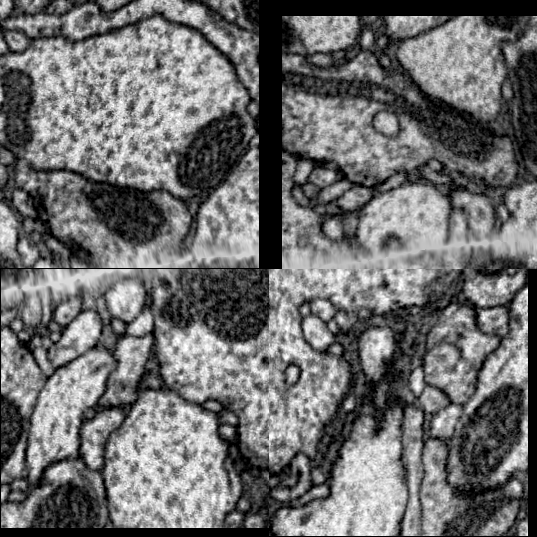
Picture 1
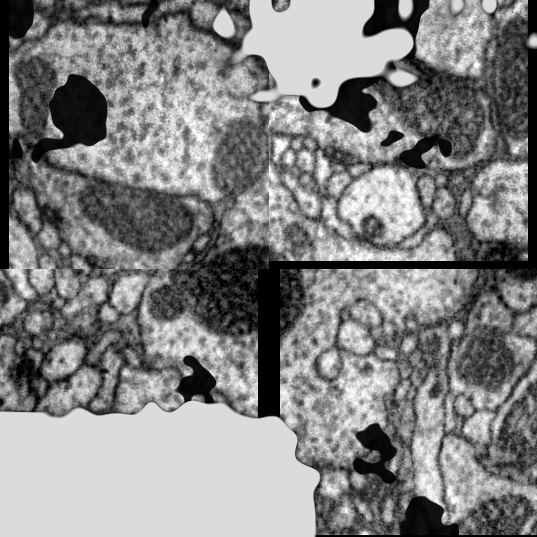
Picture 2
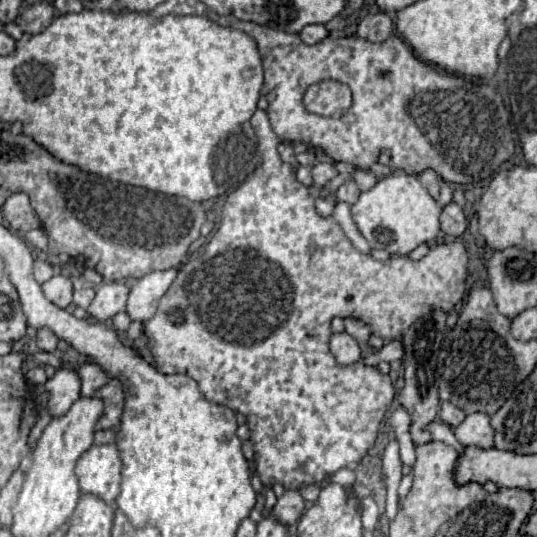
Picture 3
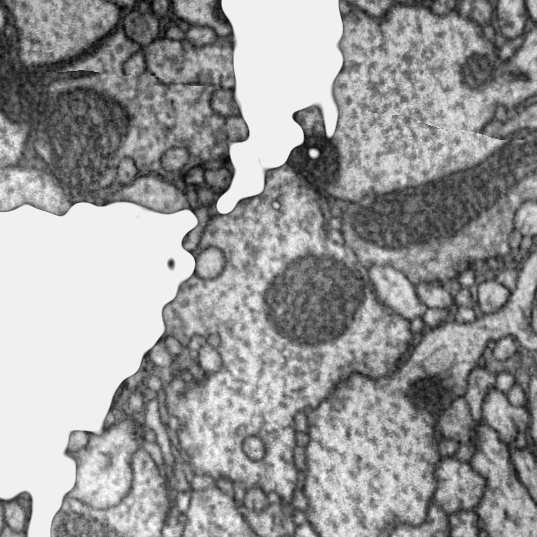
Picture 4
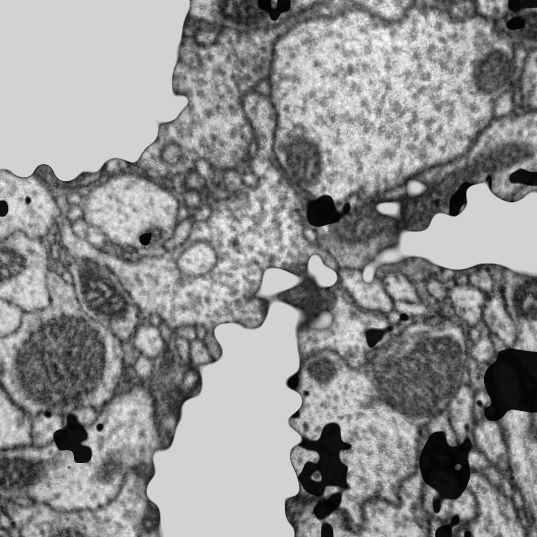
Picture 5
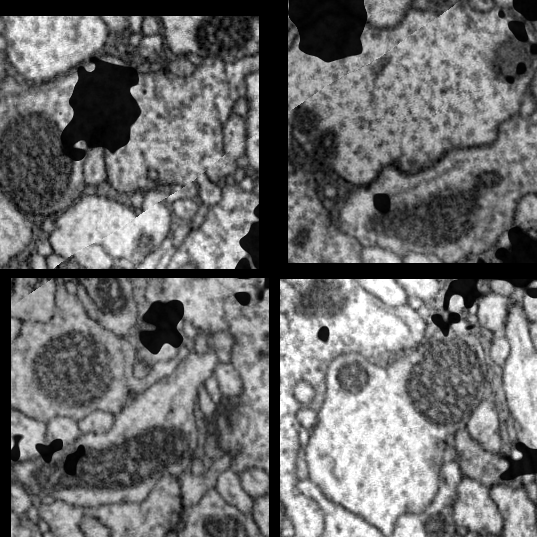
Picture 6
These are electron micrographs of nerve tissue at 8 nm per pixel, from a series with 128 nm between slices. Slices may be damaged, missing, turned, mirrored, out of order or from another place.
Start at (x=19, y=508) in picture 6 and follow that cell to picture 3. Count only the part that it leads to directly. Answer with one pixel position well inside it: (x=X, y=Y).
(x=535, y=527)

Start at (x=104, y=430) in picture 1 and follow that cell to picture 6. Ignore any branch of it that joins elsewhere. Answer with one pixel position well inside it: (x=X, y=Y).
(x=476, y=510)

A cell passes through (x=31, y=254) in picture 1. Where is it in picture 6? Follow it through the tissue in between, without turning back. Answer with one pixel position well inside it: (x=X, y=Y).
(x=501, y=285)

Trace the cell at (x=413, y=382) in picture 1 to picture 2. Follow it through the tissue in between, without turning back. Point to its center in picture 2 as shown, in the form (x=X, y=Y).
(x=450, y=415)

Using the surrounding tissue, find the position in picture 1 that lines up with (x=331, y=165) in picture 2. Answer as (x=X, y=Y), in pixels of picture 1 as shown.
(x=353, y=185)

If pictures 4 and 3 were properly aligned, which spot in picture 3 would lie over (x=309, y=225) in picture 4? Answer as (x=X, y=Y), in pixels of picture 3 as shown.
(x=244, y=223)

